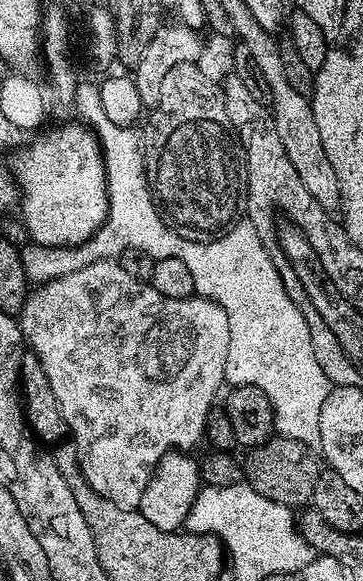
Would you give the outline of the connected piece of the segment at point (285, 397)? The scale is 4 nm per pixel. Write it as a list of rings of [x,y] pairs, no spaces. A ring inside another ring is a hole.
[[[77,82],[75,99],[76,107],[80,110],[79,118],[95,131],[100,141],[100,149],[104,152],[104,172],[108,182],[108,216],[85,243],[80,243],[76,247],[21,246],[22,269],[26,273],[29,284],[48,283],[52,279],[64,277],[66,273],[86,269],[86,265],[94,265],[100,259],[115,260],[131,247],[142,249],[142,253],[150,253],[150,257],[154,260],[178,257],[178,261],[182,261],[182,265],[190,269],[190,277],[194,277],[196,295],[213,299],[226,313],[226,321],[230,321],[230,350],[226,352],[225,380],[232,387],[262,389],[272,406],[272,422],[275,430],[283,438],[298,441],[309,449],[319,448],[318,417],[322,417],[322,401],[326,401],[330,384],[322,365],[318,365],[316,360],[306,317],[302,317],[298,305],[290,301],[282,277],[278,277],[278,269],[274,269],[274,261],[270,261],[270,253],[266,253],[254,225],[247,221],[237,221],[224,234],[211,239],[208,243],[184,238],[179,231],[169,226],[161,208],[154,202],[154,192],[144,165],[141,136],[137,132],[135,135],[132,127],[116,125],[114,121],[110,121],[110,117],[106,117],[105,111],[102,110],[100,89],[95,82]]]

